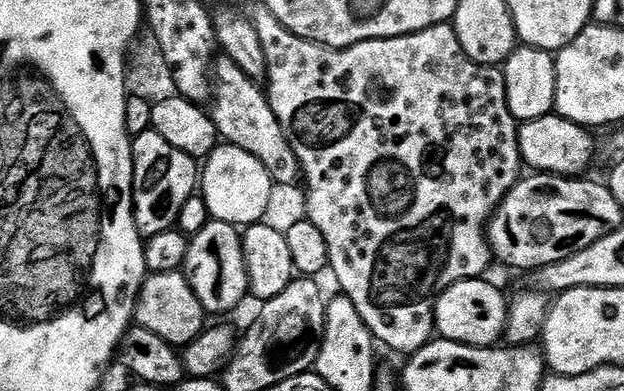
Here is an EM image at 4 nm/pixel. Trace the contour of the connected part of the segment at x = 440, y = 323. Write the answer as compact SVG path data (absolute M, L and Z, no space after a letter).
M480 277L477 279L459 279L453 285L449 285L441 292L440 295L437 296L435 301L435 329L436 332L442 338L445 339L453 339L458 343L471 343L474 347L490 347L492 345L498 344L500 340L504 338L505 332L507 330L507 308L509 306L509 299L508 296L503 296L503 291L501 288L498 287L495 283L490 283L487 280L487 277Z

